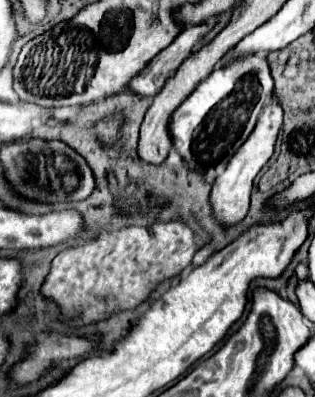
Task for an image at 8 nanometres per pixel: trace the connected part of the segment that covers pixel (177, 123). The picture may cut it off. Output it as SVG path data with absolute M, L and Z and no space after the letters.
M250 54L242 58L230 58L210 76L206 76L194 92L174 110L170 122L172 140L194 170L214 168L218 162L228 158L246 142L258 114L266 100L274 92L274 80L270 76L270 66L264 54Z

